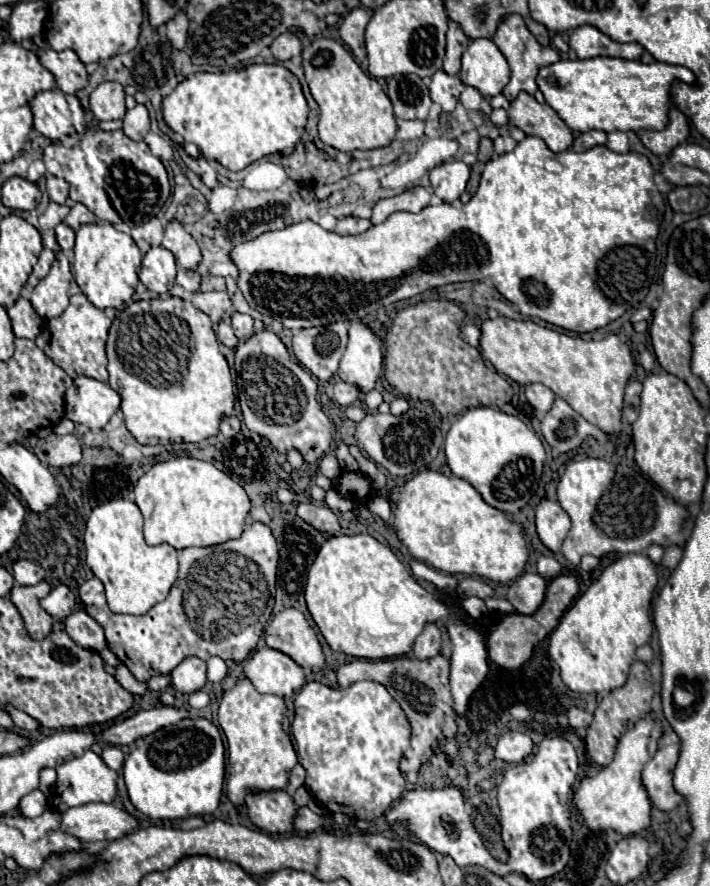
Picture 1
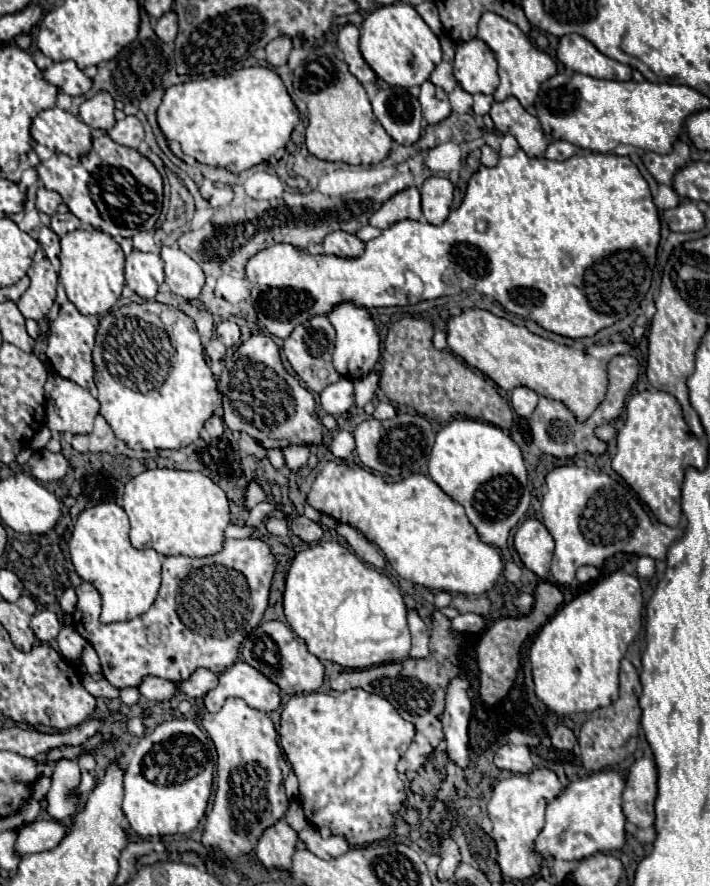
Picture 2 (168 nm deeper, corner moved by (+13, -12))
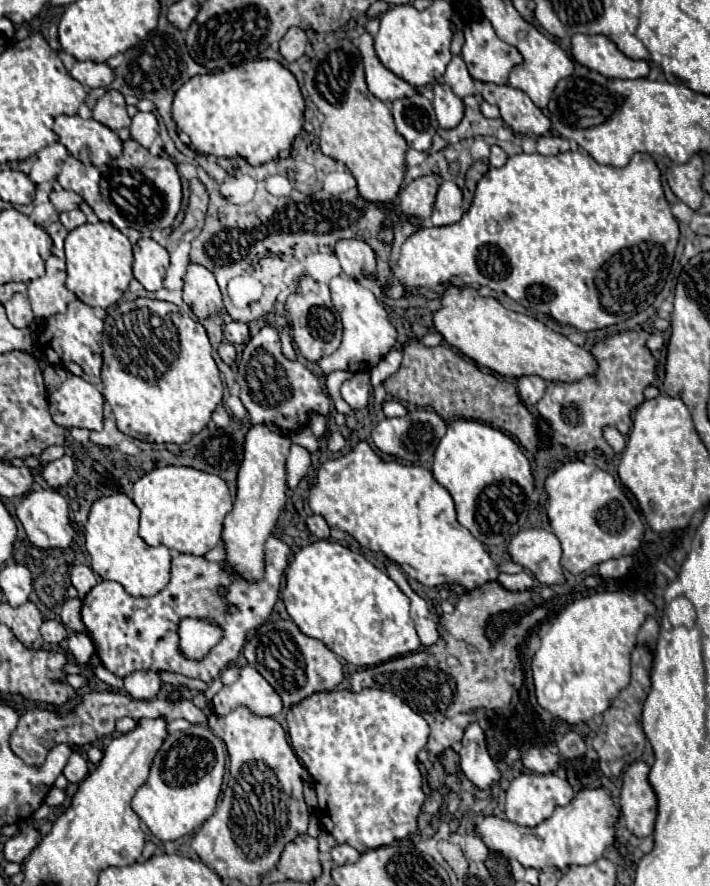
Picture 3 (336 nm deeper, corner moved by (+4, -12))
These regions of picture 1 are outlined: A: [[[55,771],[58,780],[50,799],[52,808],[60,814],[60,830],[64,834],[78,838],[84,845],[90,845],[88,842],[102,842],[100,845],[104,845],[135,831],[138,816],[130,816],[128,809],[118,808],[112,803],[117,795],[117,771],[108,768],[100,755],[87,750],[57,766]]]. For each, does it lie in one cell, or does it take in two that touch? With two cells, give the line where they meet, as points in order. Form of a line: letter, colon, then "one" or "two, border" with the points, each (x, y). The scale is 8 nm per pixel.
A: two, border (111, 803), (84, 803), (68, 807), (59, 813)

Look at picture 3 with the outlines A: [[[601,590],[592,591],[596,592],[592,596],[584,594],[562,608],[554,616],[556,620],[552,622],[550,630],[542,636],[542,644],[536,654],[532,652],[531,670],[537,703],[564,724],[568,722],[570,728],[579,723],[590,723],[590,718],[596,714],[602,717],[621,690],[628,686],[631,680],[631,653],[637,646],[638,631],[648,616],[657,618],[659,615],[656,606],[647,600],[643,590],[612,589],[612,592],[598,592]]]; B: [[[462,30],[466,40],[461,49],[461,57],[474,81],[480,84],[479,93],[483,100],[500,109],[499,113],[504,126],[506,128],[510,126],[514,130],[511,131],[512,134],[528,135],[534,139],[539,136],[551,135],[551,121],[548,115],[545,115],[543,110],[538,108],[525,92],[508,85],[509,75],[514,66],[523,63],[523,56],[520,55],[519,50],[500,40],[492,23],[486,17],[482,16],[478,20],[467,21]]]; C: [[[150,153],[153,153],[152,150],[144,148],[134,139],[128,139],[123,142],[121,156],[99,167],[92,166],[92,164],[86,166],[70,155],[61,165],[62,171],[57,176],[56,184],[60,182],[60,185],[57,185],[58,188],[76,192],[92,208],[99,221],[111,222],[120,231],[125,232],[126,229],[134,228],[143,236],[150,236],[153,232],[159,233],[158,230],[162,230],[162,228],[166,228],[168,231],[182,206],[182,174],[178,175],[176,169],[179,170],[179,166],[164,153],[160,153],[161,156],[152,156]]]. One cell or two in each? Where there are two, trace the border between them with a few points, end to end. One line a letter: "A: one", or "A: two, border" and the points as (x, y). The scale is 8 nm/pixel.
A: one
B: two, border (480, 84), (485, 81), (491, 81), (496, 84), (507, 85)
C: one

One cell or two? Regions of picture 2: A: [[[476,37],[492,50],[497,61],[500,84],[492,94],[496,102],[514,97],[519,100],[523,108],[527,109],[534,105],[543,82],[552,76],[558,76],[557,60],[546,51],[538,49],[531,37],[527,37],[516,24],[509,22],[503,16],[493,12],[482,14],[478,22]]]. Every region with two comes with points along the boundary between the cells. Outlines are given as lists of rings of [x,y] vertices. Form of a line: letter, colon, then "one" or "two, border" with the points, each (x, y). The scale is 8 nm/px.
A: one

